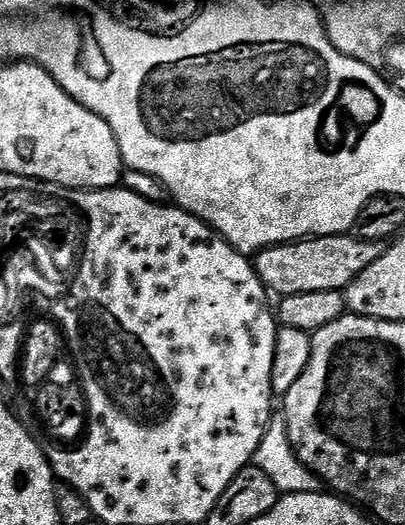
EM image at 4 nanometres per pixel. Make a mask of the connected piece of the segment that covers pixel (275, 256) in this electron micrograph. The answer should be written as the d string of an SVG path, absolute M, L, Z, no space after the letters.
M357 235L309 237L262 249L255 254L254 264L265 289L280 297L298 295L302 291L344 291L352 280L366 271L366 267L370 267L370 263L374 263L374 259L382 259L385 248L384 241L365 241Z

